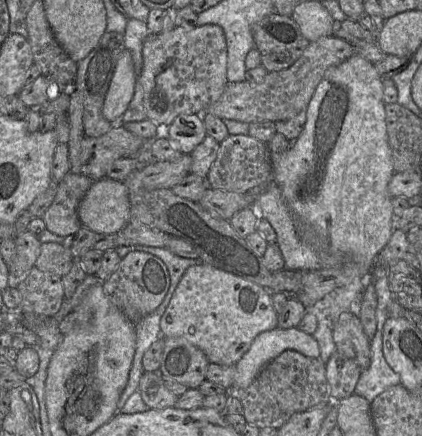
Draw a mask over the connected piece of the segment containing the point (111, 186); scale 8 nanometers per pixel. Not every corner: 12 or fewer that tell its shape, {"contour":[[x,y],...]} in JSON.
{"contour":[[95,180],[78,206],[82,227],[115,234],[129,223],[128,189]]}

